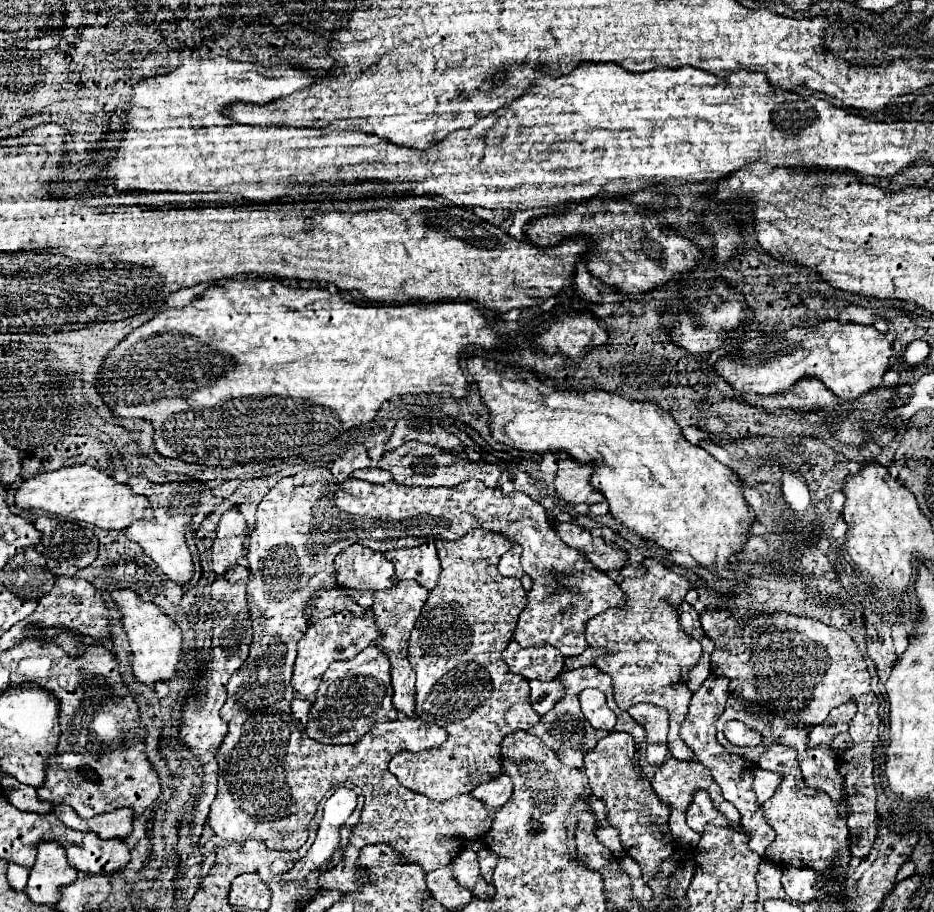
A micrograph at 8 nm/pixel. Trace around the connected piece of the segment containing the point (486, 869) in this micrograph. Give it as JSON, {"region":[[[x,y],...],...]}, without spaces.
{"region":[[[483,848],[481,852],[477,852],[477,862],[479,862],[481,878],[483,878],[485,882],[491,882],[491,874],[493,874],[493,868],[495,868],[497,856],[495,856],[489,848]]]}

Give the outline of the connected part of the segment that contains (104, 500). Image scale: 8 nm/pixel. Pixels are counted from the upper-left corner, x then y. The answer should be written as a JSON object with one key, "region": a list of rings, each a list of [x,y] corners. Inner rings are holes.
{"region":[[[87,464],[69,466],[55,472],[43,472],[43,474],[33,476],[31,480],[23,482],[23,486],[17,490],[15,504],[19,508],[39,508],[51,514],[75,518],[75,520],[93,524],[101,530],[123,532],[127,530],[127,526],[131,526],[131,522],[153,518],[153,510],[145,496],[135,494],[131,486],[119,484],[113,480],[113,476]]]}

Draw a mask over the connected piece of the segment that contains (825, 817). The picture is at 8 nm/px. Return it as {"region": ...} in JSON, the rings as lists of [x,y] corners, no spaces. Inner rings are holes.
{"region":[[[771,744],[769,748],[765,748],[763,756],[759,758],[759,766],[763,770],[783,774],[783,782],[779,784],[779,790],[775,790],[775,794],[761,806],[763,816],[777,832],[775,840],[765,850],[763,860],[777,864],[781,868],[787,868],[787,866],[811,868],[821,874],[835,872],[835,870],[847,872],[851,866],[849,832],[847,832],[845,818],[839,814],[839,802],[821,790],[809,788],[803,782],[795,748]],[[817,794],[821,794],[821,800],[813,800]]]}

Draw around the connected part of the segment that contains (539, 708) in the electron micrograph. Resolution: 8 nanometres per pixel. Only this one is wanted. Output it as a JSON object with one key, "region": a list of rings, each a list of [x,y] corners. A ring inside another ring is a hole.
{"region":[[[555,678],[555,680],[549,680],[549,682],[531,680],[529,686],[531,686],[531,698],[529,698],[529,702],[531,702],[533,710],[537,714],[541,714],[541,716],[545,712],[549,712],[555,706],[555,702],[559,698],[563,698],[563,694],[565,694],[561,678]]]}

